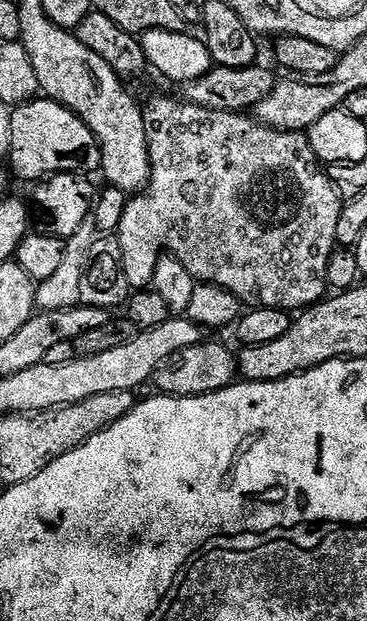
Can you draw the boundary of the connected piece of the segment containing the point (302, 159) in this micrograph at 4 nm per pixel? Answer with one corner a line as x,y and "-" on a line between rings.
155,98
151,103
146,103
143,106
143,119
145,120
145,136
149,140
151,179
147,181
145,192
134,195
128,201
125,216
121,216
121,224
117,231
128,287
135,292
148,289
153,280
153,272
157,268
157,260
164,257
166,252
170,257
181,260
181,264
185,264
185,268
193,275
196,283
208,282
225,288
237,295
240,303
251,308
264,306
274,310
302,312
307,307
314,306
316,302
324,301
329,290
325,268
329,268
329,256
337,248
335,245
337,220
341,216
345,202
329,180
319,157
313,152
310,137
298,130
275,130
246,113
217,112
195,106
186,100
178,102
175,98

